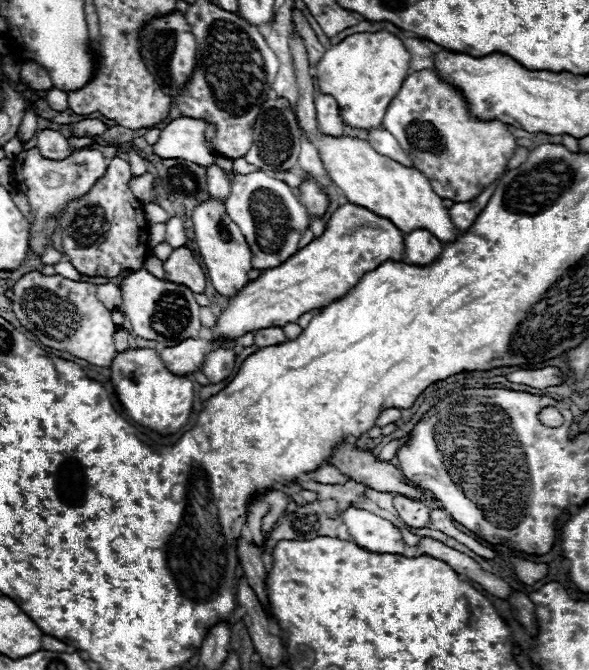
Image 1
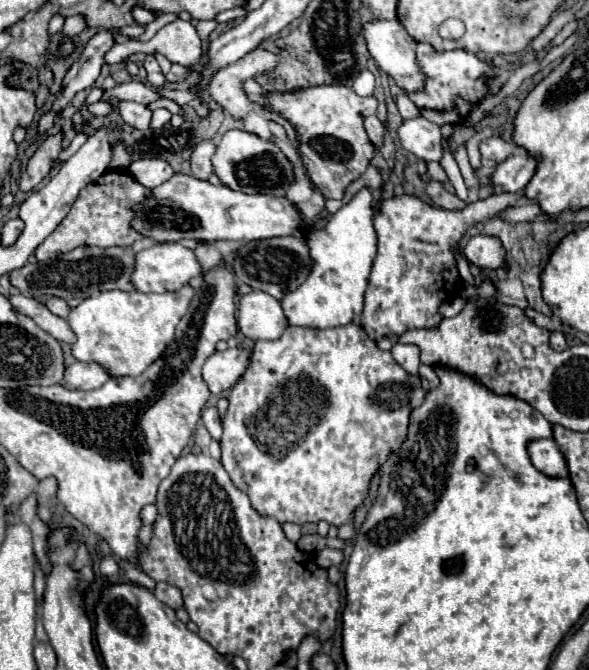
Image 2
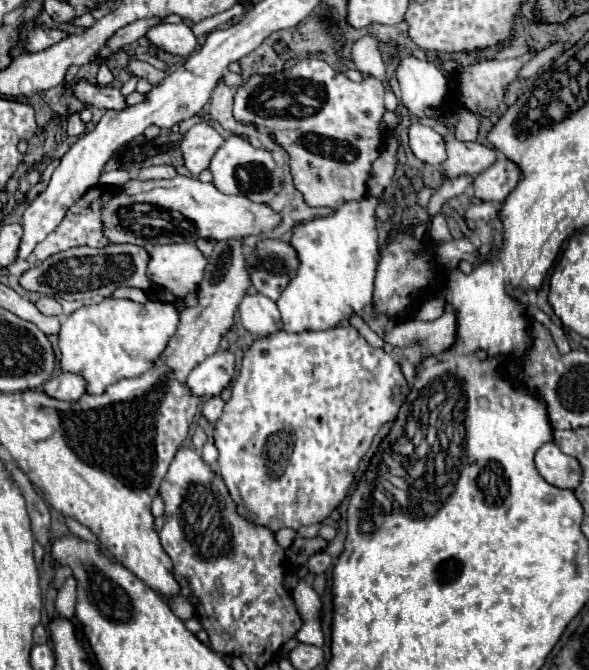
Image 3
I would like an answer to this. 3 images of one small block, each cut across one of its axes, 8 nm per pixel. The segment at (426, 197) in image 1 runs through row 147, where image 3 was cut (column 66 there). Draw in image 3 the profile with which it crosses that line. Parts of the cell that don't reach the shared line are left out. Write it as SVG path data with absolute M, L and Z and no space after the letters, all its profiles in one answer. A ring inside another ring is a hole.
M104 298L98 304L82 306L62 320L60 328L60 366L64 372L78 372L86 378L86 392L100 394L106 386L122 378L136 378L152 368L176 332L180 306L174 302L134 302Z

